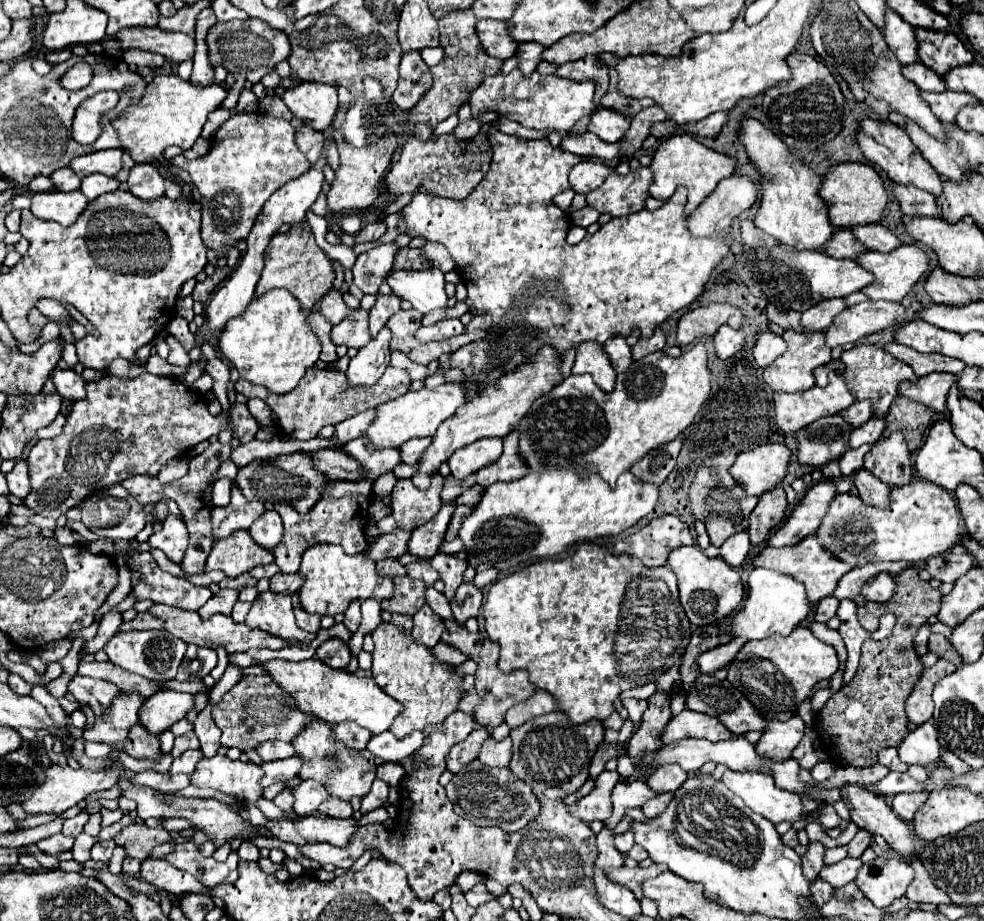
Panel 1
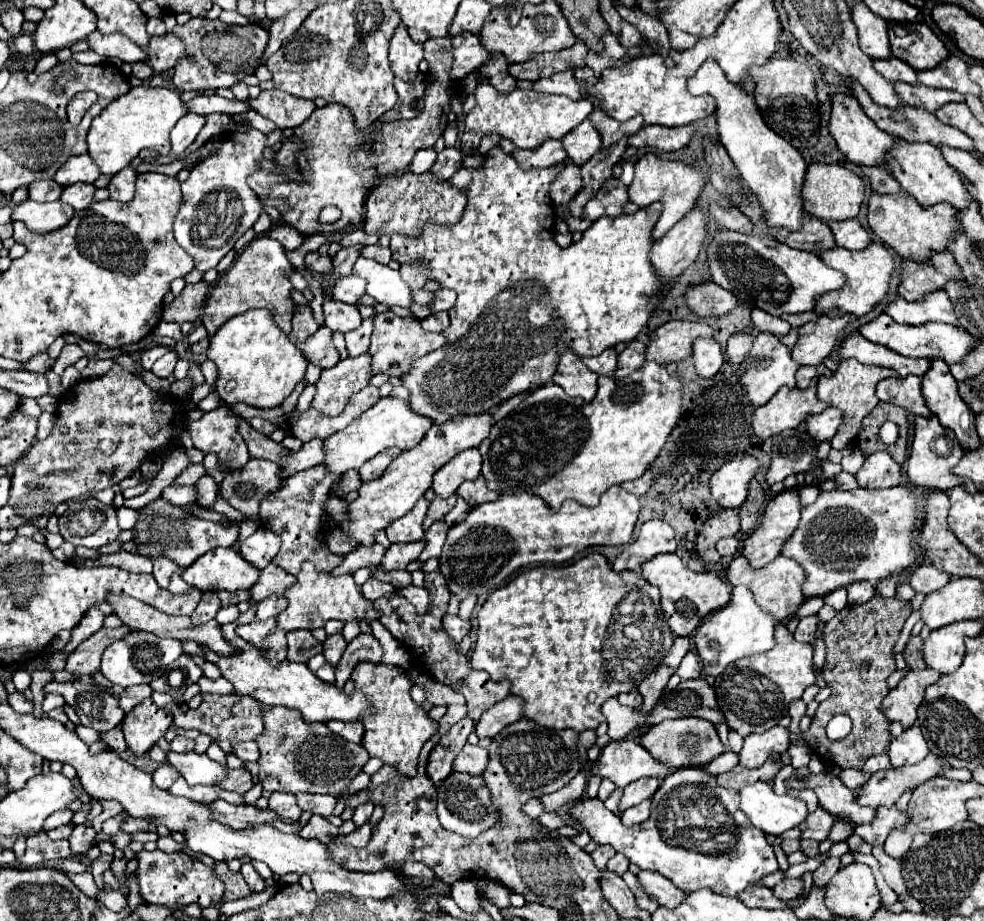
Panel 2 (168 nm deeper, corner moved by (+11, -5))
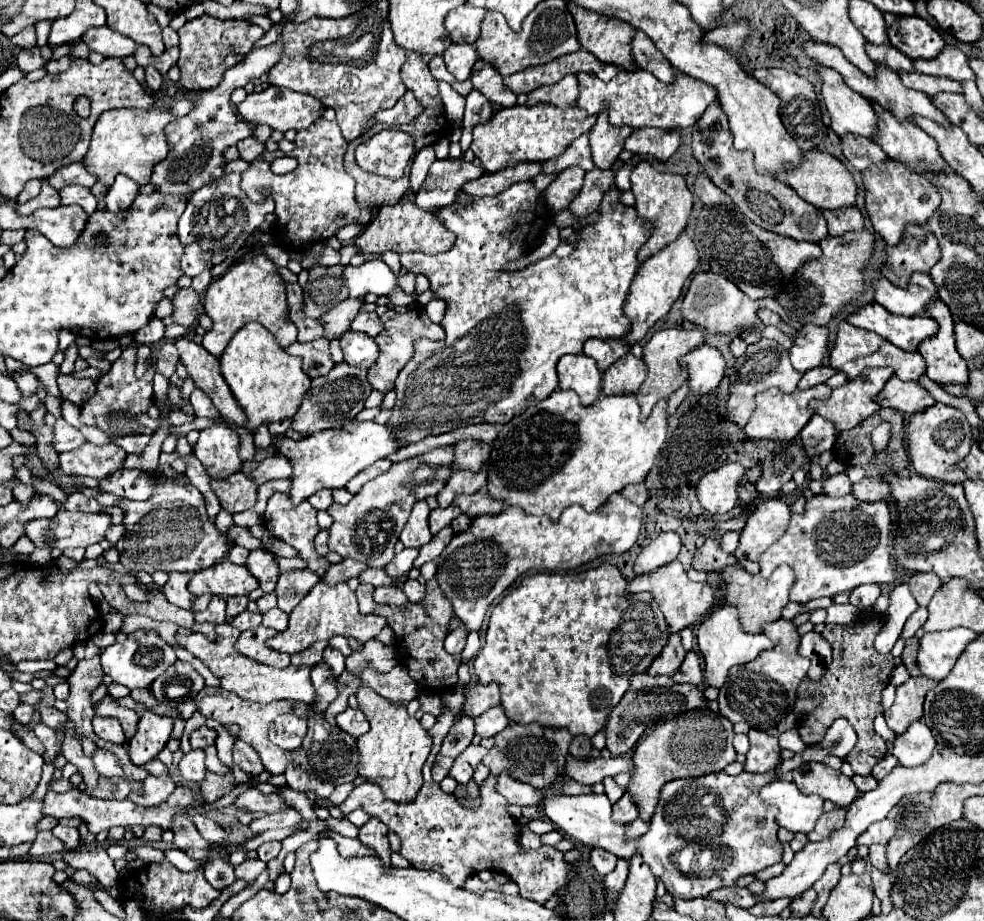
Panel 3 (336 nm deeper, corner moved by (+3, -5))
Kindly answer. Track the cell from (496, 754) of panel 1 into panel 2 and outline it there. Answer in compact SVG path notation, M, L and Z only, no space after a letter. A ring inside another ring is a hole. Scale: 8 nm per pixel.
M466 744L462 748L462 752L456 756L452 770L464 772L464 774L470 774L470 776L480 776L484 772L486 764L488 764L488 750L484 750L480 746Z

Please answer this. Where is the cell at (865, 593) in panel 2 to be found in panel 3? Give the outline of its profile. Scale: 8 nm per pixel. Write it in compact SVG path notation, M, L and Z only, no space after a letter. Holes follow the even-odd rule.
M868 584L868 586L860 586L860 588L854 588L850 592L850 604L860 608L860 610L866 610L866 608L872 608L876 598L880 596L880 586L878 584Z

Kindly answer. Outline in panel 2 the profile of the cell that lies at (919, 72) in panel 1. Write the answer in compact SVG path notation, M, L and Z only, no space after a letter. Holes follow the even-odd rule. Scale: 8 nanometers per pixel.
M888 56L888 58L884 58L884 60L872 60L872 62L874 62L876 72L882 74L882 76L884 76L886 80L890 80L890 82L898 82L898 80L908 82L908 84L916 84L916 82L918 82L914 68L910 68L908 64L896 60L894 56Z

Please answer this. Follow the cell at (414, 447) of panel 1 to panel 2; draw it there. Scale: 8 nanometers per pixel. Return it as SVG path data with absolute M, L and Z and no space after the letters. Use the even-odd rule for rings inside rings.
M386 448L384 452L380 452L380 454L376 454L372 460L368 460L360 470L358 470L358 474L360 474L360 480L362 482L370 482L370 480L376 480L386 468L388 468L388 464L400 454L402 450L400 448Z

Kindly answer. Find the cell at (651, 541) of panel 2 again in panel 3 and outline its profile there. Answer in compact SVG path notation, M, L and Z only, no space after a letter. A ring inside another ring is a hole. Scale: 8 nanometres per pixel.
M662 532L658 534L648 546L642 548L634 562L634 572L636 574L646 574L652 572L654 568L668 564L674 560L680 552L680 536L676 532Z

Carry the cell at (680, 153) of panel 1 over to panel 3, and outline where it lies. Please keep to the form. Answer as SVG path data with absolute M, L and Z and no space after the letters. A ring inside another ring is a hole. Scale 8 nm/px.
M642 160L634 170L632 170L632 194L636 198L636 212L642 218L650 218L654 222L654 230L650 240L640 248L640 260L644 262L664 246L676 240L676 236L684 230L688 216L692 212L692 192L686 186L686 180L680 174L662 174L652 168L650 162Z

